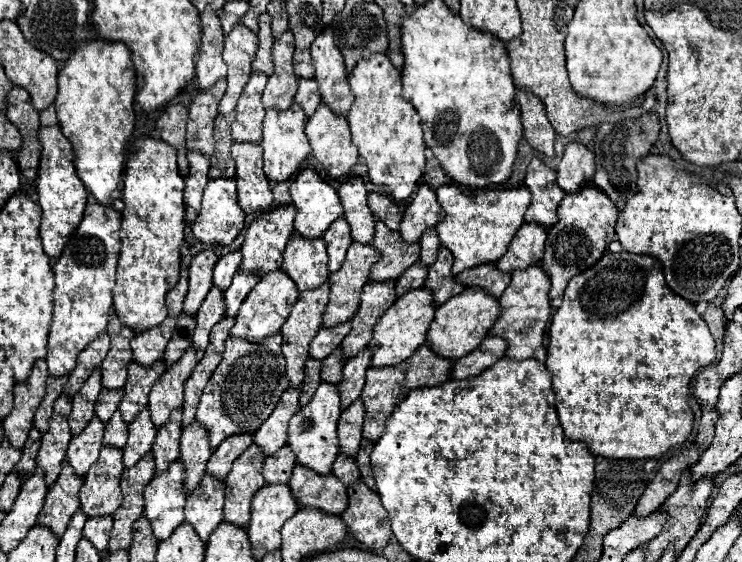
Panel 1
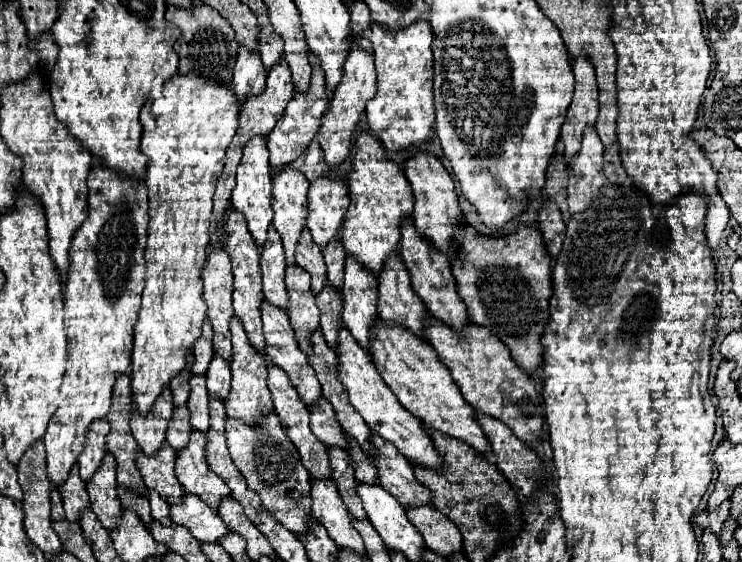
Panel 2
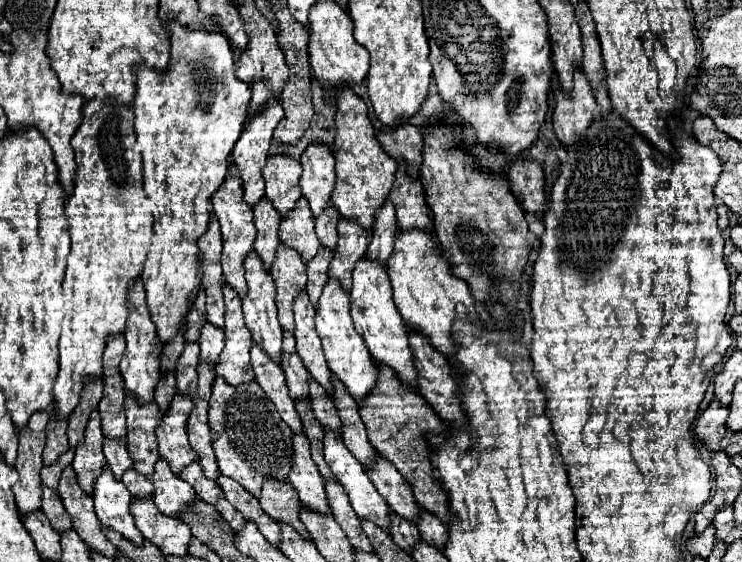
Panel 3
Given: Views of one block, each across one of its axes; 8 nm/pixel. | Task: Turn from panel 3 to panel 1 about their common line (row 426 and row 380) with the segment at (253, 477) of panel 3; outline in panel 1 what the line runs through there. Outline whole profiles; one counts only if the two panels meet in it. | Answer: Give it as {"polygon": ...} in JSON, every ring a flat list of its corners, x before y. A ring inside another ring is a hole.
{"polygon":[[274,334,268,336,260,342,248,342,242,338,228,338,226,340,226,350,222,354,222,362,214,370,210,382,204,388,204,394,198,404,196,418,208,428,210,434,210,446,218,448,218,444,226,438,232,436,234,432,254,432,260,428,260,424,270,416,270,412,276,408,282,392,288,388,290,380,286,376,286,360,282,356,282,336]]}

